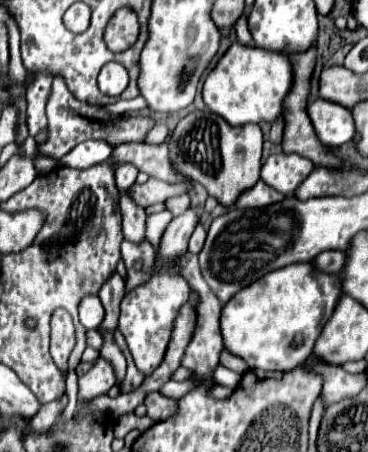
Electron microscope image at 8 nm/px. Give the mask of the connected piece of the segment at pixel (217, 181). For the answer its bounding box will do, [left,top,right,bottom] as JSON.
[168,109,262,207]

